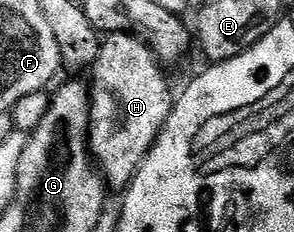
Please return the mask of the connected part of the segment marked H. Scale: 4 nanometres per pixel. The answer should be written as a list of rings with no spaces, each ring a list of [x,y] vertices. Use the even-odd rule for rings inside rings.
[[[130,32],[111,34],[99,45],[88,78],[90,88],[90,156],[111,191],[125,191],[158,139],[174,107],[175,95],[162,75],[154,51]]]

